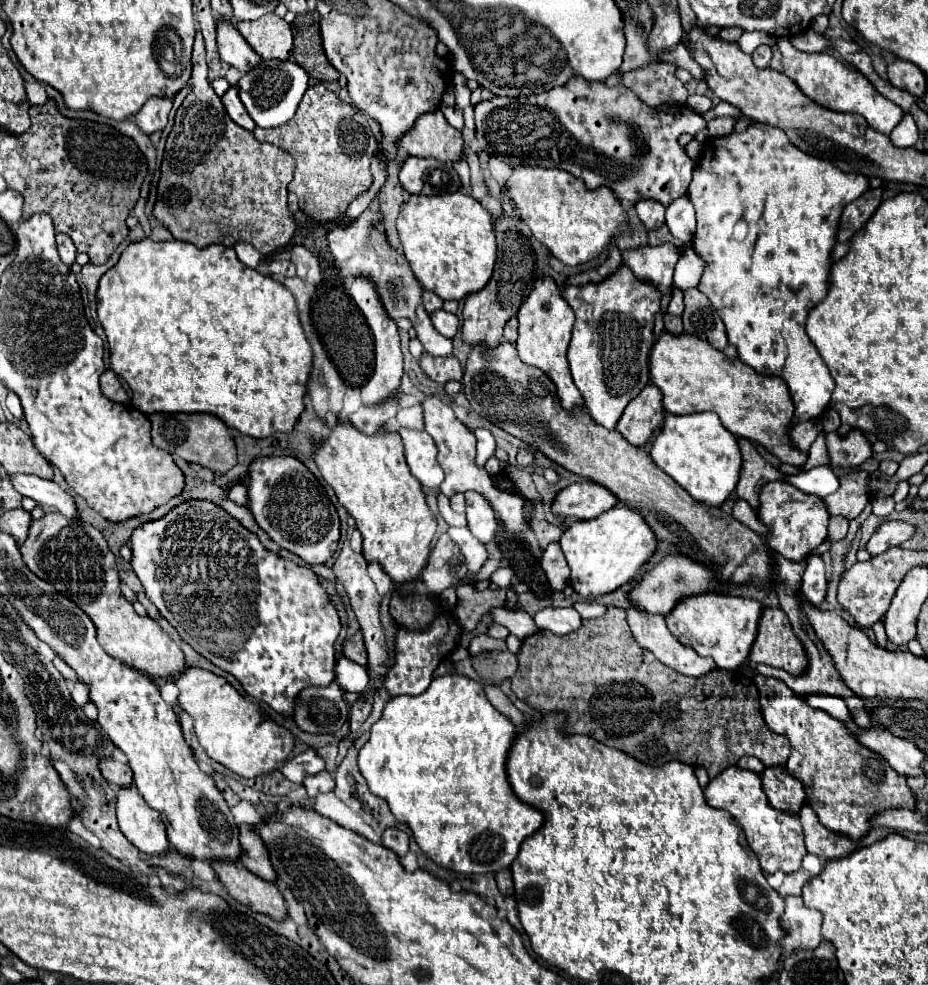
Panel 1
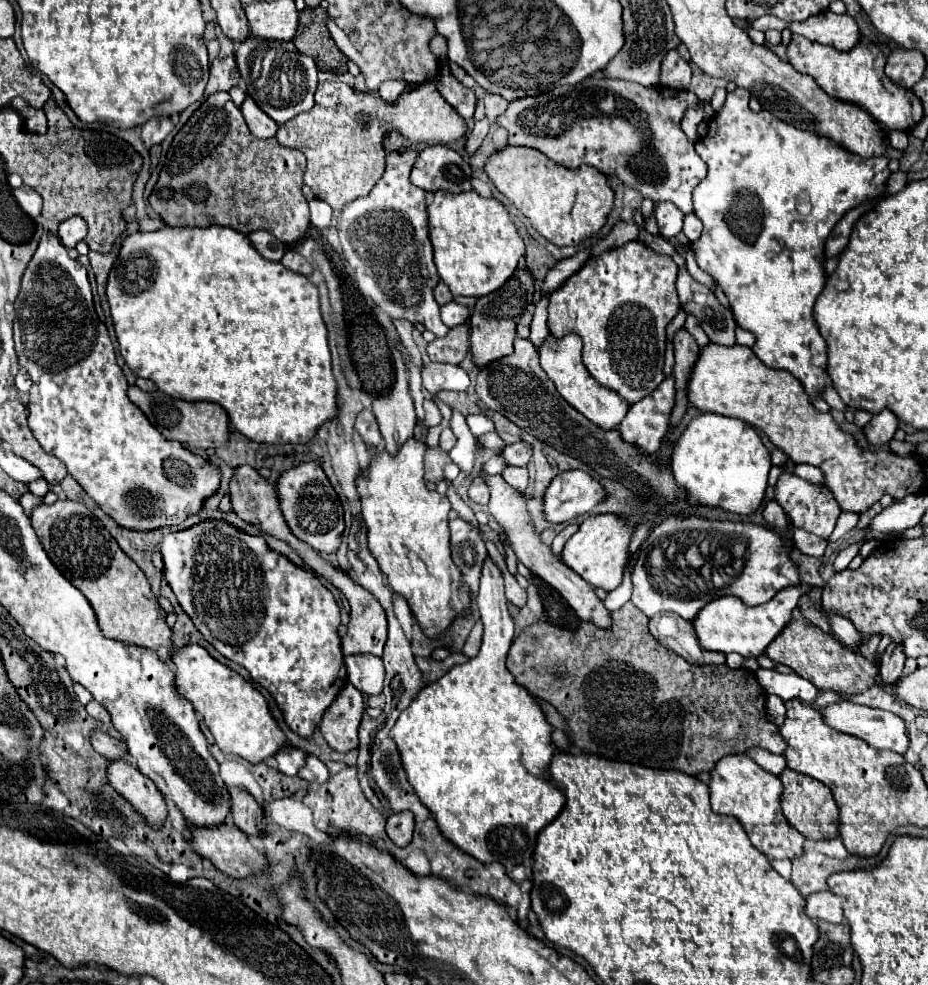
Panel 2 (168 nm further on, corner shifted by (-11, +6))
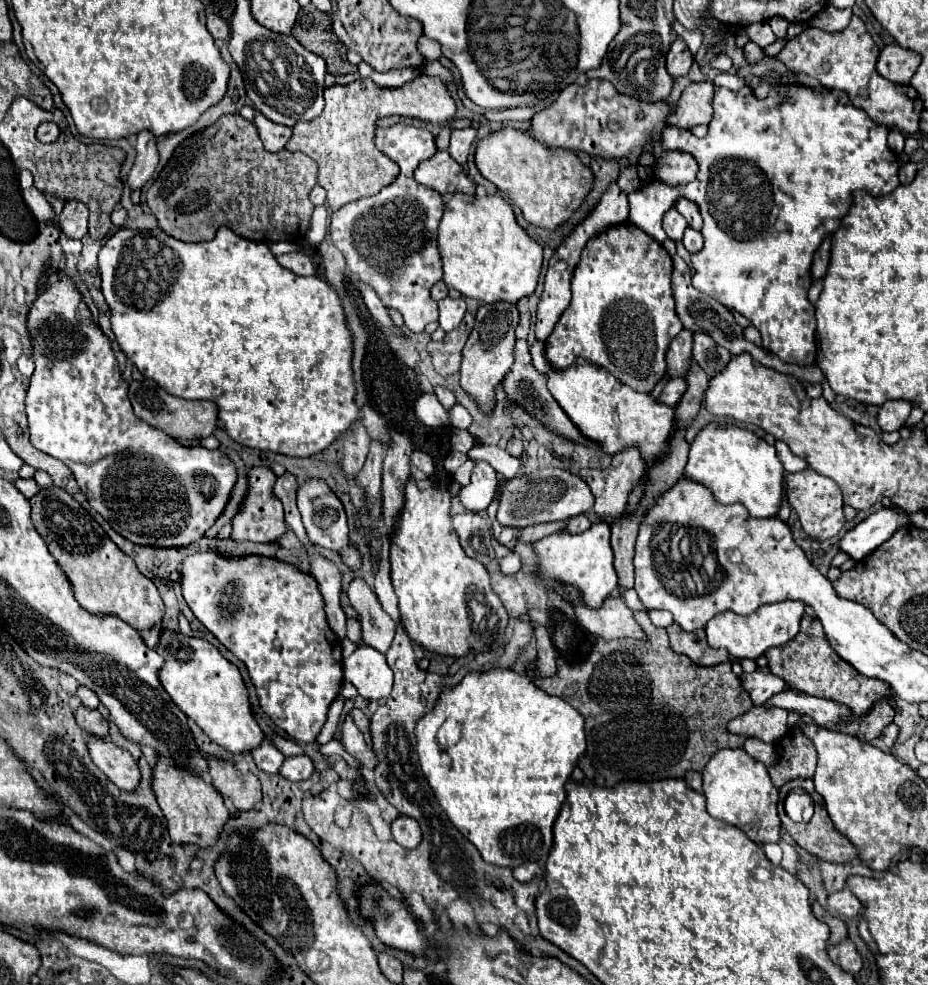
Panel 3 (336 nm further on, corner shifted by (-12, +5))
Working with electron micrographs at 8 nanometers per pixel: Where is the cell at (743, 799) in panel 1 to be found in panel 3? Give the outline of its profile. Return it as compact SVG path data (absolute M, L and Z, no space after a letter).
M743 748L715 752L703 770L703 794L707 798L707 812L713 818L741 828L755 844L781 840L781 820L777 816L779 788L771 782L769 770Z

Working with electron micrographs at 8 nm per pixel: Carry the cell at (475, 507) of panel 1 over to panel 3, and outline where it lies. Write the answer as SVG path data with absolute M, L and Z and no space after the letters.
M479 462L475 472L471 474L471 484L461 488L459 498L469 510L485 510L497 490L497 472L487 464Z

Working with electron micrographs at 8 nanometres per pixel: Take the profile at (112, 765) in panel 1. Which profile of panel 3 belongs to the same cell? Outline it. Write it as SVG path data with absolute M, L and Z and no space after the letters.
M79 706L75 710L75 720L87 734L97 736L97 738L109 738L109 724L97 710L89 710L85 706Z

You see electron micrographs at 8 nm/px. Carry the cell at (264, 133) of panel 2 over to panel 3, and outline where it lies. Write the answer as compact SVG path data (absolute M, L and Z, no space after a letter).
M255 112L255 118L253 118L253 124L257 126L257 132L259 132L259 138L263 142L263 146L269 150L269 152L279 152L285 148L287 140L291 138L291 128L287 126L281 126L281 124L275 124L271 120L267 120L263 114Z

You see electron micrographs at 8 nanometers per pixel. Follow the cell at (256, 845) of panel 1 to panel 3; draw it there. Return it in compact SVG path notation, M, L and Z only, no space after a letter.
M209 762L209 774L213 786L221 796L227 796L235 810L251 810L261 800L261 788L255 774L249 772L249 778L243 776L233 762Z

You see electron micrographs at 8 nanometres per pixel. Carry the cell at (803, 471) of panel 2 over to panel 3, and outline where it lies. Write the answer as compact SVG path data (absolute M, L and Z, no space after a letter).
M777 440L777 442L775 442L775 448L777 448L777 456L779 456L785 472L803 472L803 470L809 468L809 464L807 464L803 458L795 456L785 442L779 442L779 440Z

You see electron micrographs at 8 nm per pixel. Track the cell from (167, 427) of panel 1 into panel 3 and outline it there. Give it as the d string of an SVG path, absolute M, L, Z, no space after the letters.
M143 380L143 382L131 382L129 386L129 400L133 404L135 416L145 420L149 426L163 430L175 440L203 440L207 436L215 434L217 428L217 412L215 404L211 400L183 400L167 394L163 388L159 388L153 380Z

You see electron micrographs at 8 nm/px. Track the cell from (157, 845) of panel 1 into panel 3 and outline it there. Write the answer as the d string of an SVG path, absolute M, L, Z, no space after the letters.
M89 738L89 752L99 770L125 792L135 792L141 782L141 772L127 750L121 750L111 740Z

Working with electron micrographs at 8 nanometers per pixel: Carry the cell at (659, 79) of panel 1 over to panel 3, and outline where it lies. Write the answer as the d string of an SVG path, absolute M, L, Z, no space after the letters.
M677 38L667 54L667 72L671 78L679 78L679 76L687 76L689 68L693 64L693 56L687 50L685 42L681 38Z

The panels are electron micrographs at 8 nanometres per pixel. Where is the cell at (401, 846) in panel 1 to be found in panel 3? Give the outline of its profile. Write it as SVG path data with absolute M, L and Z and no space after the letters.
M399 816L397 820L393 820L391 832L393 832L393 840L403 848L415 848L421 842L419 824L409 816Z

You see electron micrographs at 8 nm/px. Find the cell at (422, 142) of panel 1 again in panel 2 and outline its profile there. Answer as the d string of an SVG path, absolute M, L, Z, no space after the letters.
M318 83L316 89L316 105L308 113L302 113L278 129L278 143L284 147L300 149L308 159L308 169L304 175L304 183L314 191L314 195L322 201L326 201L332 209L340 211L346 203L354 201L356 197L368 195L372 187L380 181L380 177L386 171L386 159L384 159L384 147L382 139L388 131L399 129L399 132L411 142L430 141L430 143L448 143L456 141L466 135L466 123L456 113L456 109L442 99L434 83L420 83L420 85L408 85L410 91L404 91L394 103L384 101L382 97L366 91L360 93L354 87L346 83Z

